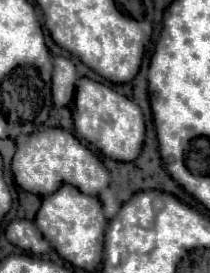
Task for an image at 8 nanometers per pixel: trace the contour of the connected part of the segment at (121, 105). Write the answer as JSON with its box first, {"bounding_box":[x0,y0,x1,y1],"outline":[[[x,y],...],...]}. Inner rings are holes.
{"bounding_box":[74,78,144,162],"outline":[[[80,78],[76,84],[74,98],[74,128],[76,134],[96,146],[104,156],[120,162],[132,162],[138,158],[142,142],[144,142],[144,118],[140,106],[128,100],[126,96],[114,92],[102,82],[94,82],[90,78]]]}

